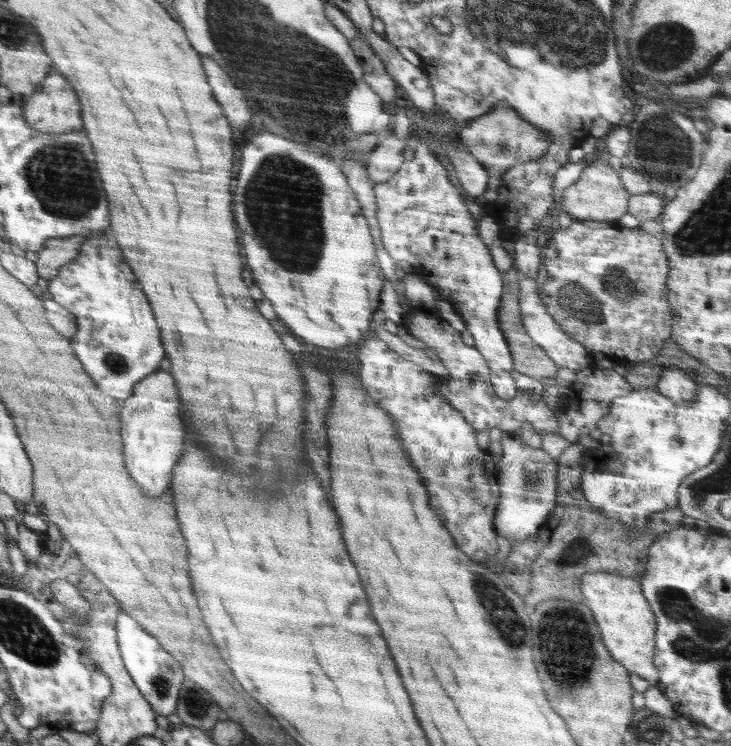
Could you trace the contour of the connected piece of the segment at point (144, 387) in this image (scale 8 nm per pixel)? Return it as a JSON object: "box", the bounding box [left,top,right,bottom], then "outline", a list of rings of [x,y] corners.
{"box":[120,368,184,497],"outline":[[[159,368],[136,383],[132,395],[120,403],[124,404],[121,407],[120,432],[126,468],[147,496],[159,497],[160,492],[168,487],[172,470],[180,462],[184,440],[182,420],[178,416],[180,400],[176,396],[172,375]]]}

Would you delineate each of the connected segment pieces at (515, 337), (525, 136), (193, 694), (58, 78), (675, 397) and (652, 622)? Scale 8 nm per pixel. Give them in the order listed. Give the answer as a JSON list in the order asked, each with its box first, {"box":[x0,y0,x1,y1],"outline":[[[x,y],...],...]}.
[{"box":[498,269,559,380],"outline":[[[514,269],[501,273],[503,280],[503,293],[498,307],[498,326],[500,326],[500,332],[504,334],[508,346],[510,346],[510,352],[512,352],[514,369],[520,374],[532,377],[536,380],[543,380],[543,378],[554,378],[557,374],[559,365],[550,359],[544,352],[541,346],[538,346],[523,326],[523,318],[520,312],[520,305],[518,301],[518,291],[520,290],[518,273]]]},{"box":[460,102,552,206],"outline":[[[508,102],[496,103],[490,111],[470,121],[468,126],[461,128],[460,138],[462,148],[474,156],[490,173],[488,190],[477,199],[484,206],[496,200],[496,192],[499,190],[503,174],[508,169],[541,158],[552,144],[552,135],[522,119],[520,113],[512,109]]]},{"box":[175,680,226,730],"outline":[[[190,680],[182,684],[175,713],[186,725],[204,730],[213,730],[214,723],[226,718],[212,696]]]},{"box":[22,68,80,133],"outline":[[[52,68],[41,84],[42,92],[34,93],[22,105],[26,123],[42,133],[80,131],[80,99],[68,80]]]},{"box":[656,365,698,403],"outline":[[[669,365],[664,367],[656,390],[660,391],[664,398],[670,399],[674,403],[692,403],[698,386],[692,379],[686,377],[682,369],[676,365]]]},{"box":[581,573,658,687],"outline":[[[586,573],[581,580],[581,596],[602,632],[604,646],[612,658],[622,663],[630,674],[634,673],[648,680],[650,687],[658,684],[658,671],[654,666],[654,646],[657,632],[656,617],[641,592],[637,578],[614,573]]]}]

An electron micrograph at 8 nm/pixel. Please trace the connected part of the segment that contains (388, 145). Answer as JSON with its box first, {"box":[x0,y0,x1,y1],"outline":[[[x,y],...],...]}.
{"box":[367,131,410,182],"outline":[[[392,131],[384,136],[371,152],[370,158],[367,158],[368,176],[377,182],[394,176],[405,162],[403,155],[407,143],[410,142],[405,138],[398,138]]]}

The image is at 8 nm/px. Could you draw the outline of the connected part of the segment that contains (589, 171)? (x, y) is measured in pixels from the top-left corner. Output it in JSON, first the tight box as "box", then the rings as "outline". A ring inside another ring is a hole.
{"box":[562,158,631,222],"outline":[[[592,158],[580,178],[564,189],[562,207],[574,220],[598,220],[598,222],[617,222],[627,213],[627,204],[631,194],[622,186],[619,173],[597,158]]]}

